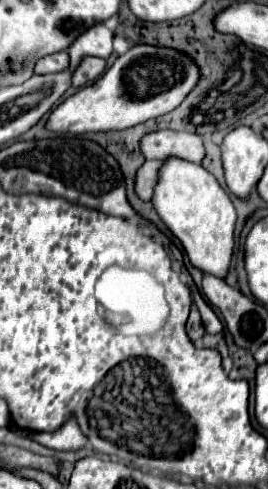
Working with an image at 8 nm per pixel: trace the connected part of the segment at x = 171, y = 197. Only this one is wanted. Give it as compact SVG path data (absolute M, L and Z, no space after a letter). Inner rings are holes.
M167 157L157 171L151 203L167 229L183 243L189 261L203 273L223 279L231 263L237 215L229 193L219 185L215 175L199 163L191 163L181 157Z

